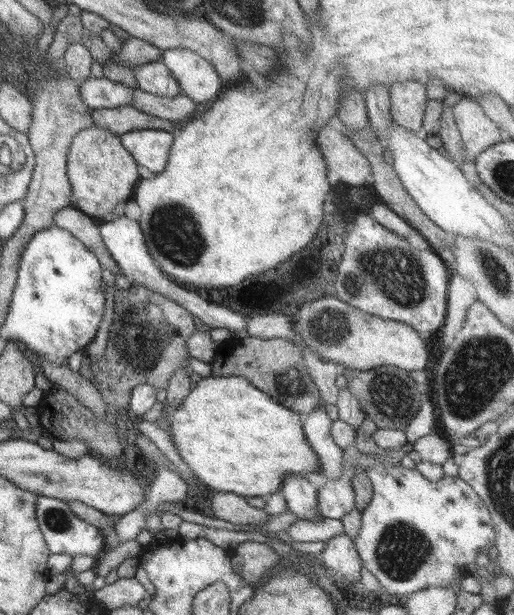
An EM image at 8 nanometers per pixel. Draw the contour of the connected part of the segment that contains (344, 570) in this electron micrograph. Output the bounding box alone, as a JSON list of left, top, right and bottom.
[317,533,362,583]

